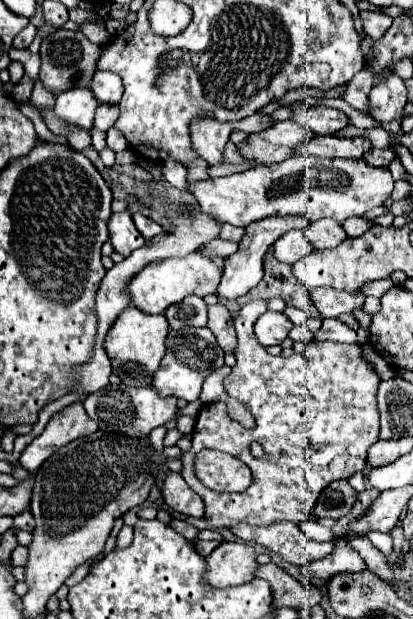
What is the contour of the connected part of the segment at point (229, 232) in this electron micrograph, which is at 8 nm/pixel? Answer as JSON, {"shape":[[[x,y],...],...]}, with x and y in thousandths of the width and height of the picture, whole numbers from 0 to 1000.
{"shape":[[[535,362],[535,375],[530,375],[530,384],[540,388],[559,388],[559,391],[579,391],[588,384],[593,372],[588,368],[574,368],[574,365],[559,365],[559,362]]]}

